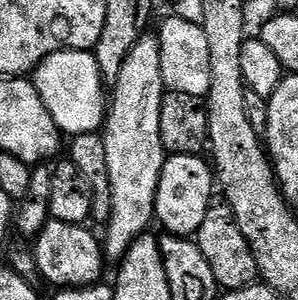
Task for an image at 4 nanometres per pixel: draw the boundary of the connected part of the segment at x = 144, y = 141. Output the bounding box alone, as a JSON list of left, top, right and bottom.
[101,41,165,260]

